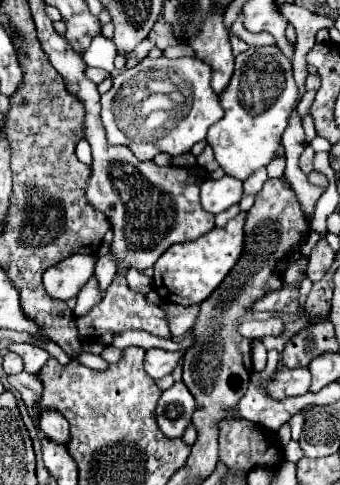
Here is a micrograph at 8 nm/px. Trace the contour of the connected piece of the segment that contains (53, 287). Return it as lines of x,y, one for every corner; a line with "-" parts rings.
74,254
60,264
52,266
50,270
44,272
44,288
54,300
70,300
76,298
80,288
92,278
94,266
96,266
96,256
82,256

